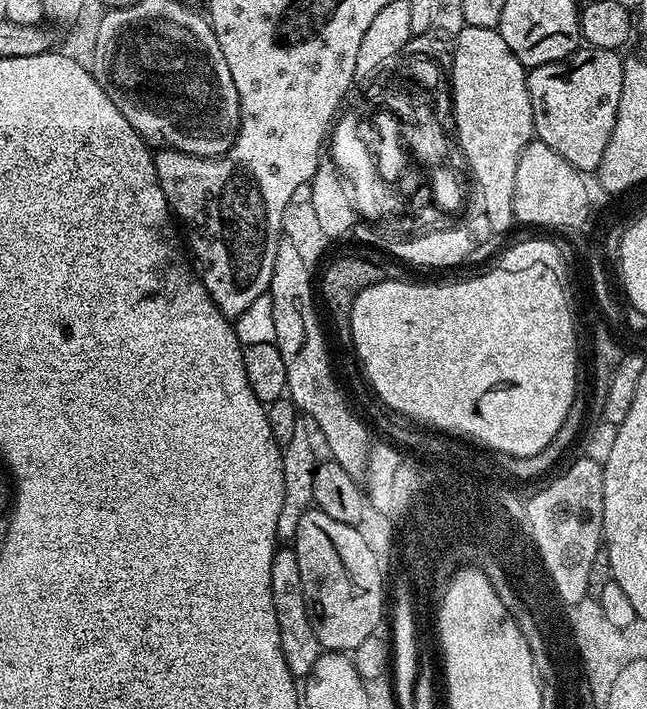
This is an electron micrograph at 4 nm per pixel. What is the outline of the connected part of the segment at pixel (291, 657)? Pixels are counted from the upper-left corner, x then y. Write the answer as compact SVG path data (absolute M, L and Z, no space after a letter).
M277 547L274 562L270 566L270 594L274 598L274 618L278 618L278 634L282 638L282 658L286 658L286 666L292 676L308 677L322 649L314 634L314 626L310 626L295 547Z

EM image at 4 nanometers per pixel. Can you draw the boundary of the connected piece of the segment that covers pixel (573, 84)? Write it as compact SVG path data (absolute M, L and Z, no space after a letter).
M581 46L566 60L543 64L527 73L535 139L562 154L581 174L595 173L618 118L624 62L617 50Z

